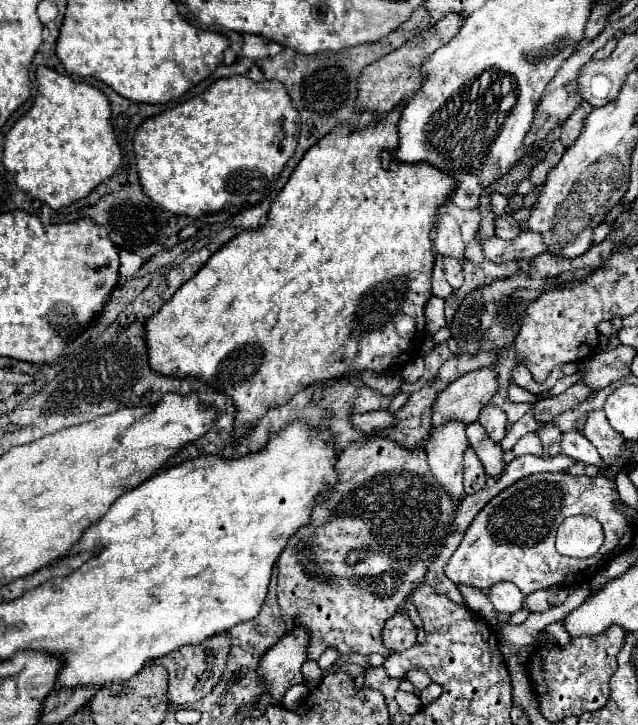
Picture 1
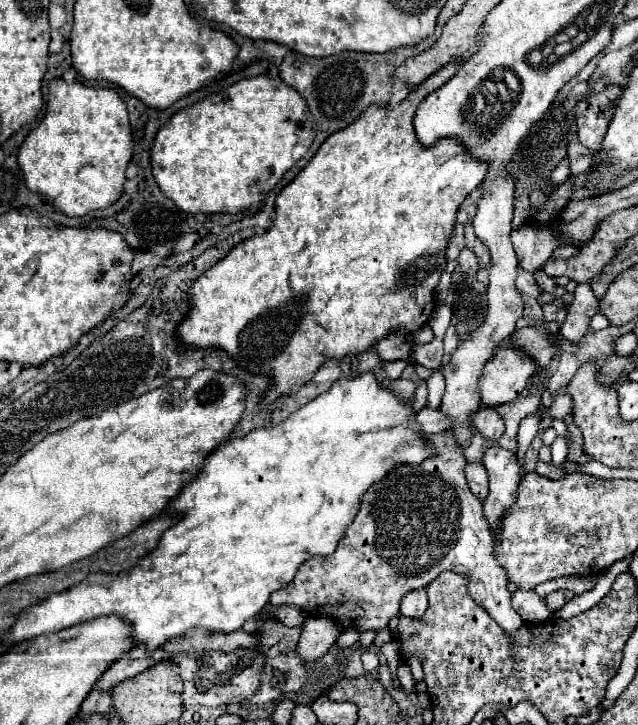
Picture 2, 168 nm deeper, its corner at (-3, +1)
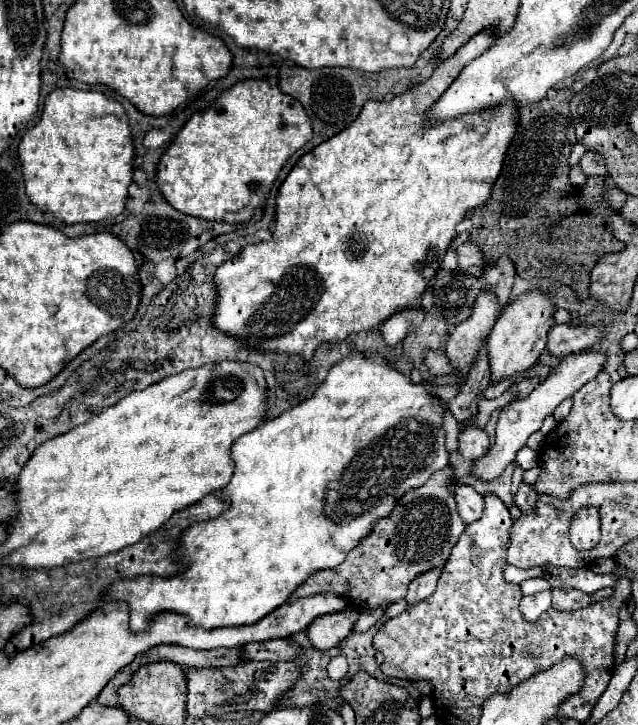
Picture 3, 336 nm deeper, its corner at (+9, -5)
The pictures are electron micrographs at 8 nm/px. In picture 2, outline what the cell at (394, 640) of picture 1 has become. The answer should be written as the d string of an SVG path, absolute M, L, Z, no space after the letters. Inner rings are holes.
M426 587L410 591L408 595L404 595L402 603L400 603L400 615L408 615L408 617L420 617L424 615L428 607L428 595L426 595Z

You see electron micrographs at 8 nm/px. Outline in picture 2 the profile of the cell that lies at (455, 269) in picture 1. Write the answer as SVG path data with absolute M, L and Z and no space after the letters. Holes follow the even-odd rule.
M462 249L460 253L460 259L458 259L458 265L464 273L476 273L480 267L478 267L478 259L474 255L472 249Z

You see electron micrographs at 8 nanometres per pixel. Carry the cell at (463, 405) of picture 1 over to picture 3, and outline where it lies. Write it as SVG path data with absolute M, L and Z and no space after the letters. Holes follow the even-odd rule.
M538 291L526 293L506 305L504 313L500 315L500 321L496 321L486 343L490 361L490 385L498 385L512 377L522 377L528 369L536 365L540 353L546 347L546 335L554 323L554 311L556 307L548 299L548 295Z

